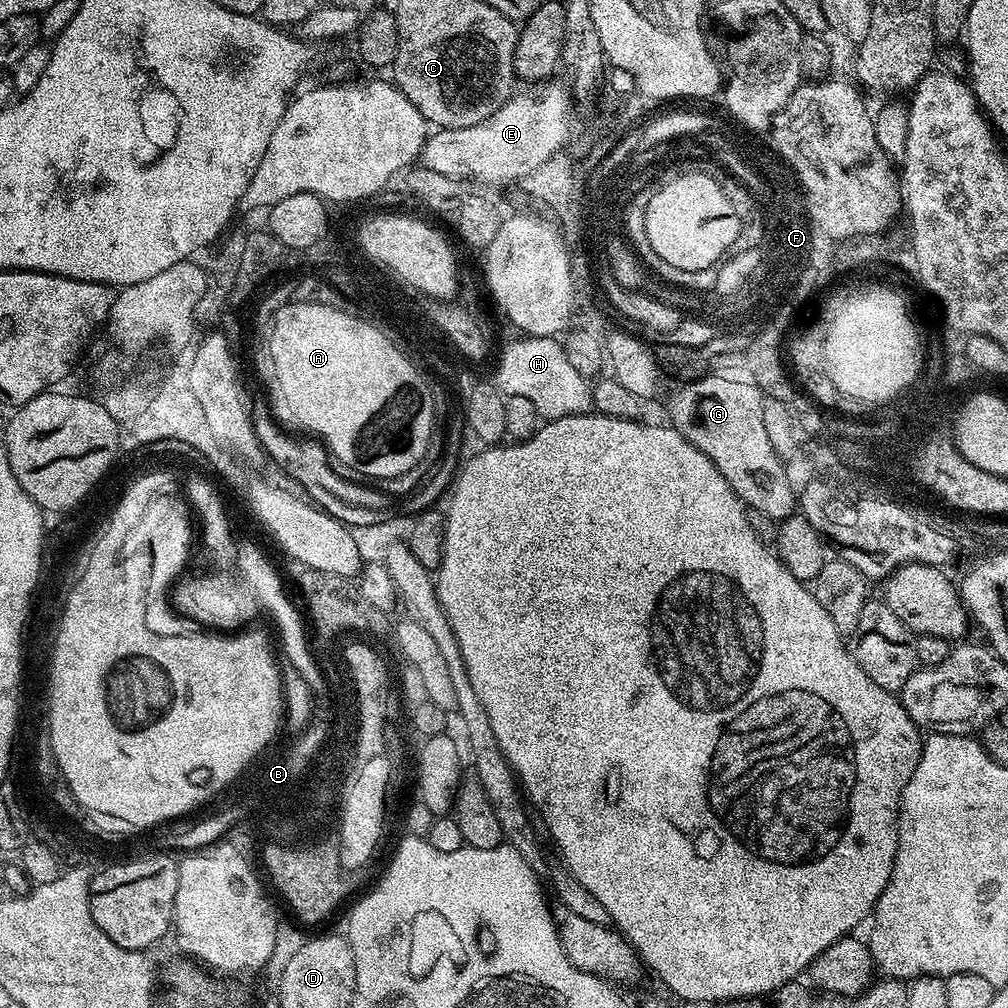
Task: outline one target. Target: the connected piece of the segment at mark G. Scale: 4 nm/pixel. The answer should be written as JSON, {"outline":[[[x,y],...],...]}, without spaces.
{"outline":[[[705,379],[694,380],[685,383],[682,388],[668,400],[668,416],[671,427],[681,432],[690,443],[714,466],[718,466],[718,474],[730,482],[734,494],[749,509],[761,511],[762,514],[769,515],[777,522],[785,520],[786,517],[793,515],[794,509],[798,504],[798,492],[792,489],[792,480],[788,477],[785,461],[780,459],[780,455],[770,446],[770,437],[766,434],[766,426],[762,422],[762,410],[766,399],[763,392],[754,387],[721,386],[708,383]]]}

